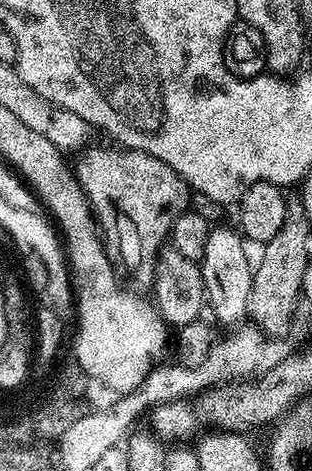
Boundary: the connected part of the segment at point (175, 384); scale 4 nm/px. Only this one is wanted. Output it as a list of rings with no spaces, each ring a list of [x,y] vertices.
[[[246,323],[241,326],[237,326],[226,339],[217,340],[211,347],[206,359],[200,363],[200,365],[194,369],[188,368],[188,366],[182,366],[178,363],[172,363],[168,366],[167,363],[162,363],[157,366],[153,366],[149,375],[142,380],[140,387],[134,389],[134,393],[142,393],[142,397],[146,397],[146,404],[150,409],[153,409],[157,405],[162,405],[164,402],[181,401],[191,398],[194,394],[203,390],[203,392],[215,388],[217,385],[228,383],[230,379],[248,379],[251,377],[258,377],[270,370],[274,370],[284,359],[291,356],[295,352],[295,345],[290,344],[289,340],[277,340],[272,342],[266,334],[261,332],[255,325]]]

